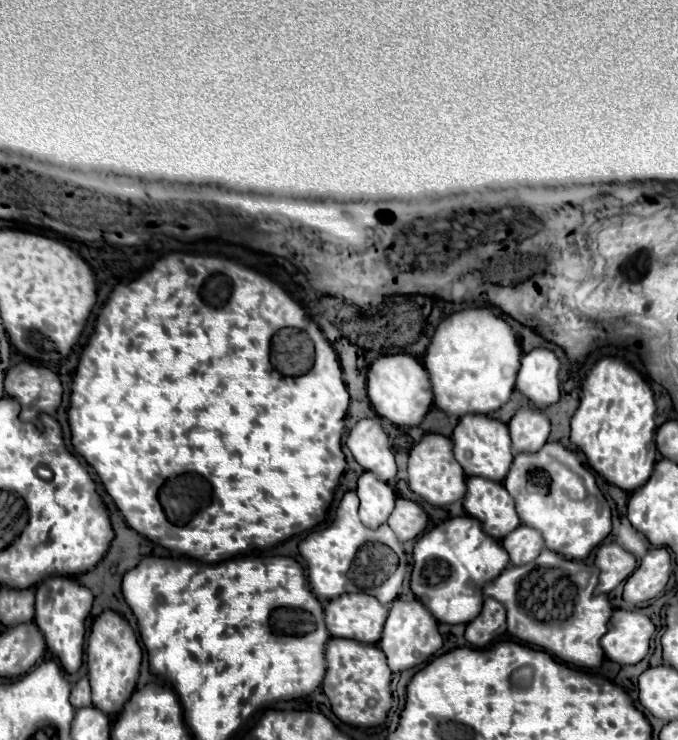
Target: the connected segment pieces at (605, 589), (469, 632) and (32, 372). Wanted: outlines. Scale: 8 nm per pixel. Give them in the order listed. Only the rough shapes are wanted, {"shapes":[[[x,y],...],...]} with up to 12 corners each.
{"shapes":[[[622,546],[596,552],[598,592],[608,594],[638,568]],[[486,598],[466,640],[488,648],[506,632],[506,608]],[[46,366],[8,368],[4,390],[22,420],[54,416],[62,384]]]}

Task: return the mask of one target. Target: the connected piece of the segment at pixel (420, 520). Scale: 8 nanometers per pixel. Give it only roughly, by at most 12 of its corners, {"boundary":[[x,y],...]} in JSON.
{"boundary":[[396,500],[388,526],[398,542],[418,538],[428,524],[416,502]]}

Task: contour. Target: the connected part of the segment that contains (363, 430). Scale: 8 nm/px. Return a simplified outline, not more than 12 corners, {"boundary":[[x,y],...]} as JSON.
{"boundary":[[360,420],[346,440],[354,460],[378,480],[396,476],[388,436]]}

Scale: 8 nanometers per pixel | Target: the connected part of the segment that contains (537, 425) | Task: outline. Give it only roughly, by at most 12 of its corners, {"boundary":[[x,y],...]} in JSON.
{"boundary":[[524,406],[508,424],[514,452],[538,452],[550,422]]}

